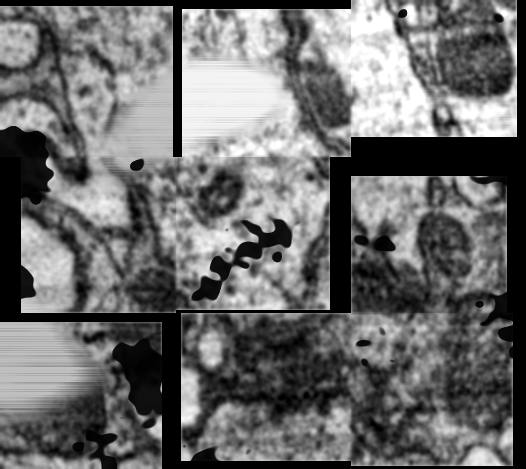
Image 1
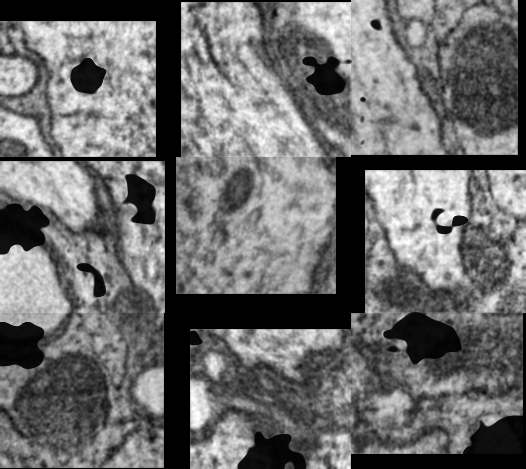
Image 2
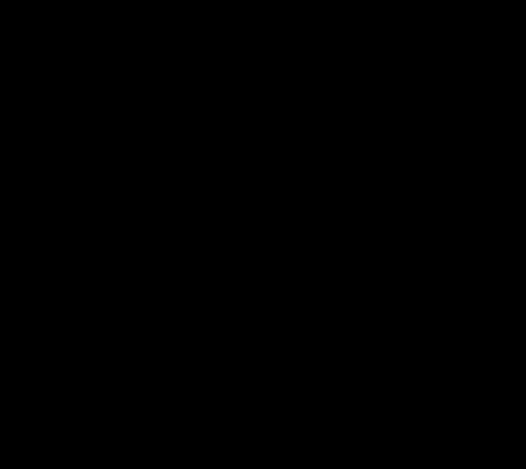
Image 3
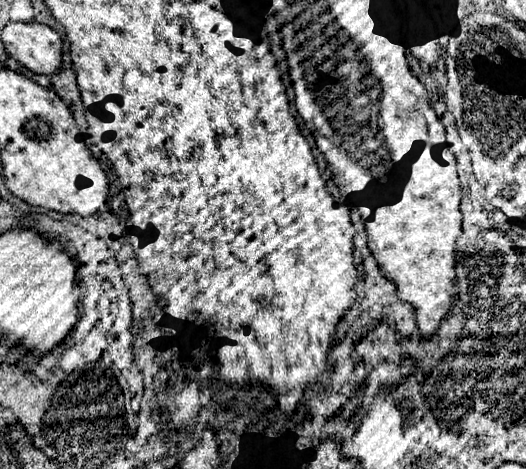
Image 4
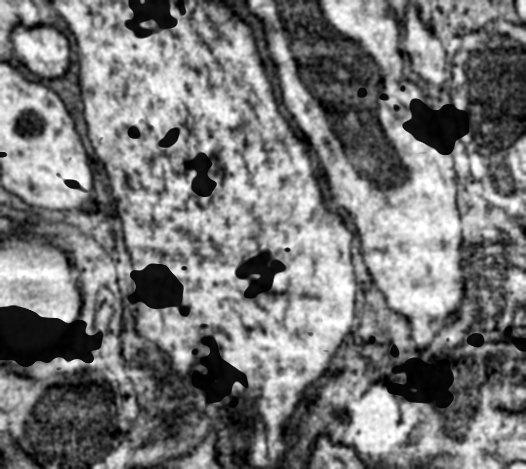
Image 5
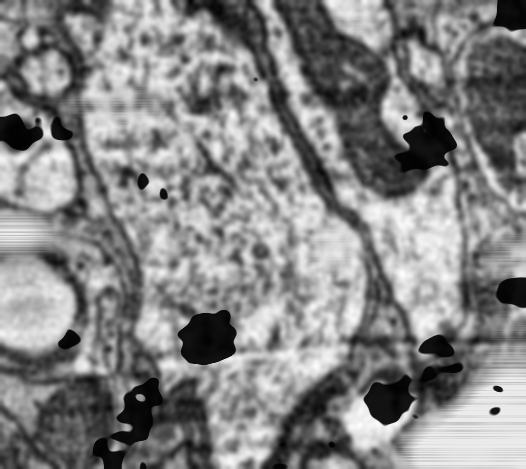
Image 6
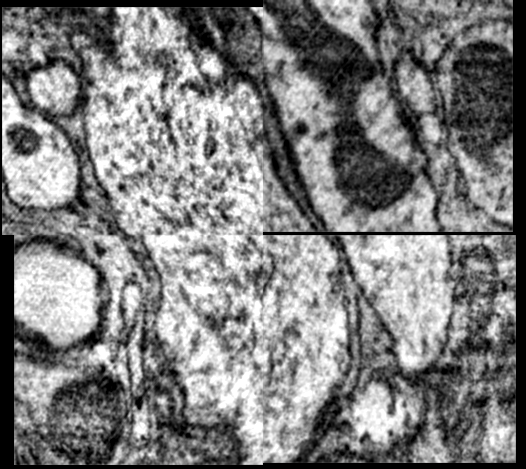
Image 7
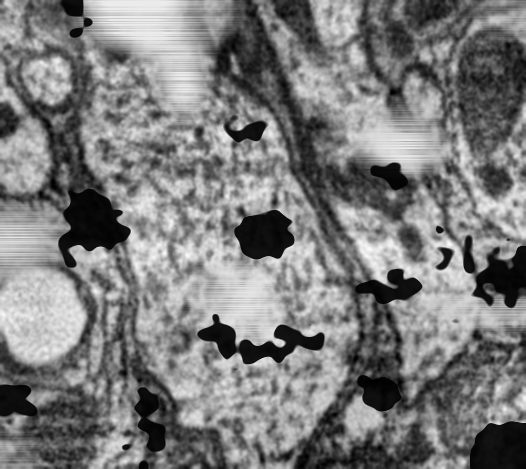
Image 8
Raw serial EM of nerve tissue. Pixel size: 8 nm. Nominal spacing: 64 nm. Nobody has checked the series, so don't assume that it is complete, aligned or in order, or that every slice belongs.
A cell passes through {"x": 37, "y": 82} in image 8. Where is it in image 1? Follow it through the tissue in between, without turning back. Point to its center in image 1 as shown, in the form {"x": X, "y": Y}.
{"x": 11, "y": 44}

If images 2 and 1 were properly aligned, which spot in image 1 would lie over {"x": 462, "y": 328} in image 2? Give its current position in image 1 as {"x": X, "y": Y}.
{"x": 450, "y": 350}

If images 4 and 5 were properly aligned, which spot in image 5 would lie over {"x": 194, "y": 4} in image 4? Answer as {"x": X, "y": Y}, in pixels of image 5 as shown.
{"x": 195, "y": 2}

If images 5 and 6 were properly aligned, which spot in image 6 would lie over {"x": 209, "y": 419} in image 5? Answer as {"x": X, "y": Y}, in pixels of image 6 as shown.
{"x": 188, "y": 421}

